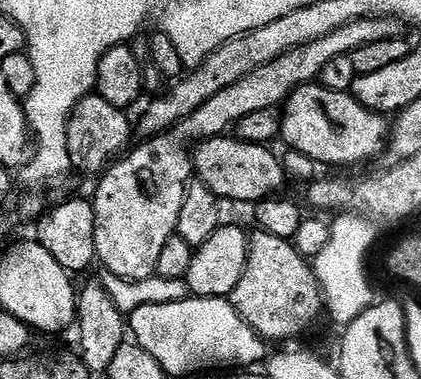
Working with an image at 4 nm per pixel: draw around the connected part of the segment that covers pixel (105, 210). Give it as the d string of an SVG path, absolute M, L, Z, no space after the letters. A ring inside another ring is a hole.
M369 17L349 21L349 25L341 25L341 29L333 29L333 33L325 37L317 37L317 41L301 45L277 57L277 61L269 61L269 65L261 65L261 69L253 69L249 77L241 77L237 85L229 85L229 89L221 89L217 97L209 97L201 109L189 113L189 117L170 131L148 138L136 151L128 150L122 158L112 162L102 172L99 188L93 194L95 257L100 264L104 263L106 273L125 280L147 279L155 275L161 248L175 234L181 217L181 201L185 201L187 185L193 179L193 155L189 150L192 145L230 132L245 113L257 113L260 109L275 109L286 104L294 91L316 82L321 69L325 69L329 61L350 56L361 49L361 45L404 38L403 30L405 24L401 19Z

